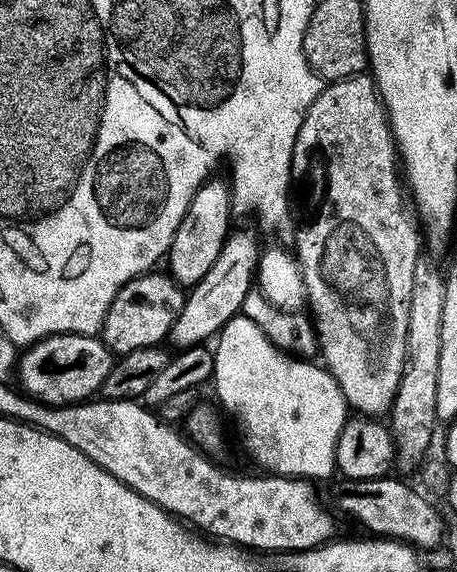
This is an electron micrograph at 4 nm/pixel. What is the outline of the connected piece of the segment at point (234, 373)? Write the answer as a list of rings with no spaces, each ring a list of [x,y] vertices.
[[[245,316],[228,320],[228,324],[217,335],[214,352],[214,373],[212,387],[218,393],[218,402],[234,417],[246,450],[263,466],[263,471],[274,476],[319,480],[335,473],[334,449],[348,417],[346,398],[338,382],[329,370],[321,365],[313,366],[310,360],[303,360],[286,353],[262,329]]]

